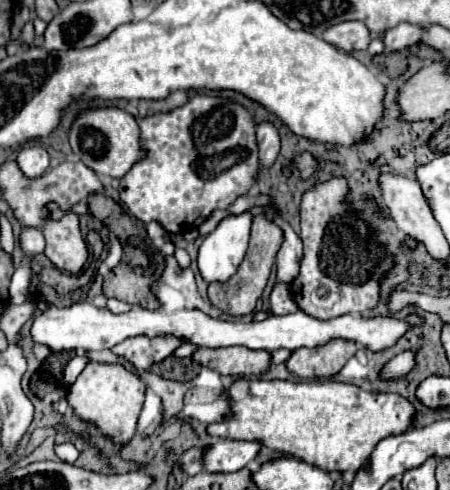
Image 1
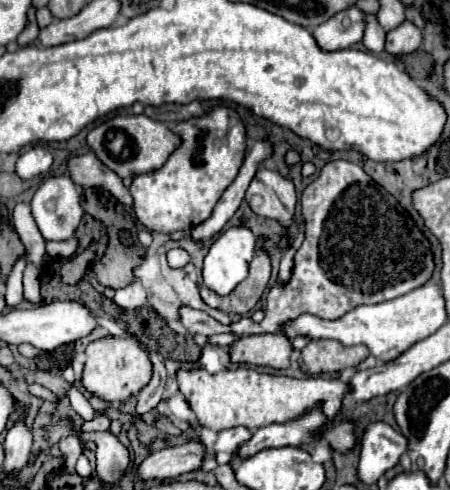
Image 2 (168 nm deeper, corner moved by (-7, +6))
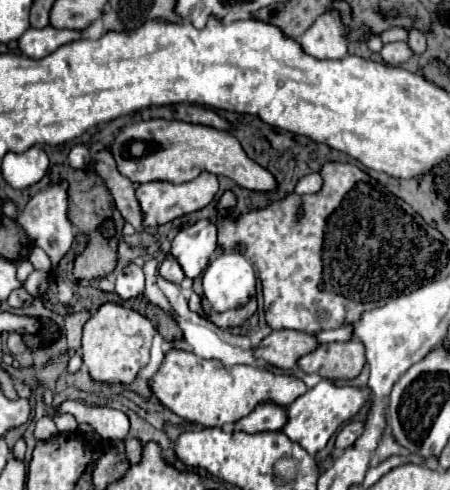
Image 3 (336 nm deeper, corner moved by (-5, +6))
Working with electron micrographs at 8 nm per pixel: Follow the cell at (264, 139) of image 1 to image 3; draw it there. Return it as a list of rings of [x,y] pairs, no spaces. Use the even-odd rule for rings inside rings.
[[[200,219],[194,225],[182,229],[174,241],[172,241],[172,255],[184,269],[186,277],[194,279],[202,273],[202,269],[208,265],[210,255],[218,247],[218,227],[208,221]]]

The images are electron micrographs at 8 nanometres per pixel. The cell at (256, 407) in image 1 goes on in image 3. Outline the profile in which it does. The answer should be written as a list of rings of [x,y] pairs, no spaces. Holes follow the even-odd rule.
[[[168,351],[160,371],[152,377],[154,395],[178,417],[200,423],[204,427],[224,427],[250,415],[262,403],[288,407],[308,391],[308,385],[298,377],[274,375],[250,365],[234,365],[224,369],[216,361],[206,361],[188,351]]]

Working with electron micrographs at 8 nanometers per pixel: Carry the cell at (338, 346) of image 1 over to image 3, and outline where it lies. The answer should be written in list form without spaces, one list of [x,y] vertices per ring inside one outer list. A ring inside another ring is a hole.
[[[358,339],[344,343],[320,343],[314,351],[298,359],[304,373],[318,373],[326,379],[354,379],[366,363],[364,345]]]

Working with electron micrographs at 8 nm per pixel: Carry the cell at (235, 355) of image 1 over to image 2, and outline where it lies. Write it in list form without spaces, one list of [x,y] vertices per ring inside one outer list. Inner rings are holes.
[[[284,333],[278,335],[246,335],[230,347],[232,363],[268,365],[274,369],[290,367],[290,355],[294,347]]]

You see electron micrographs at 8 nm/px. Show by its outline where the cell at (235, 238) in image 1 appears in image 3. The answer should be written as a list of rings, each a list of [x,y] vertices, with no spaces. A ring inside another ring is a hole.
[[[224,251],[204,269],[202,285],[210,307],[214,311],[226,311],[244,305],[256,293],[256,273],[242,253]]]

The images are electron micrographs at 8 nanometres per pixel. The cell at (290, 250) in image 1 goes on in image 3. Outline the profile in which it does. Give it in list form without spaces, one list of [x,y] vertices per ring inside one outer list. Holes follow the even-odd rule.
[[[150,119],[122,127],[112,143],[110,153],[116,161],[118,171],[134,183],[148,181],[170,181],[170,183],[186,183],[198,177],[202,171],[210,171],[214,175],[226,175],[234,179],[240,187],[250,191],[272,193],[278,189],[276,177],[252,161],[238,139],[226,131],[218,131],[214,127],[184,123],[184,121],[166,121],[166,119]]]

